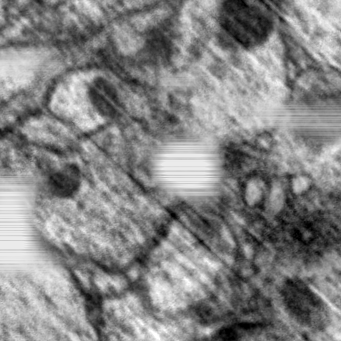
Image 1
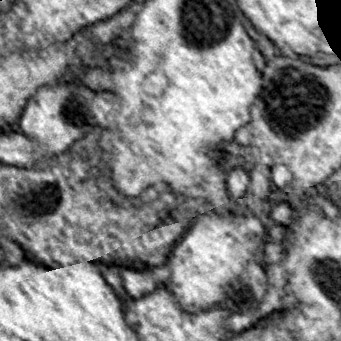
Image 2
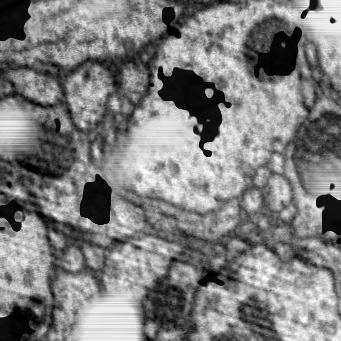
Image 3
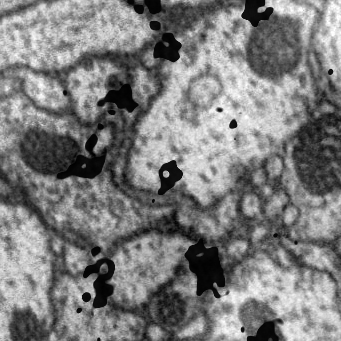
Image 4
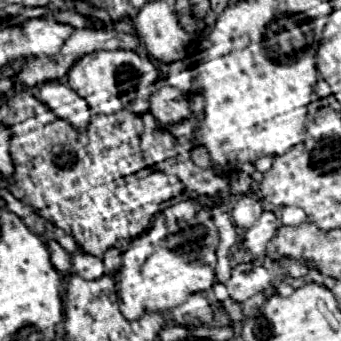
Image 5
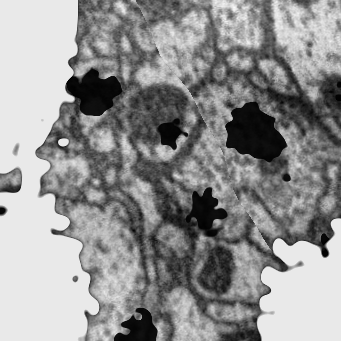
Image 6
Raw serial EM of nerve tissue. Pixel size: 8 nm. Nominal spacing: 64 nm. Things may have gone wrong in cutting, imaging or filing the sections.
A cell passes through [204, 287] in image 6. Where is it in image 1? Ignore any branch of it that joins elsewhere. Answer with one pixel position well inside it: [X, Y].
[88, 98]

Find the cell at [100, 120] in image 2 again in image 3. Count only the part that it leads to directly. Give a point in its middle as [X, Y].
[134, 78]

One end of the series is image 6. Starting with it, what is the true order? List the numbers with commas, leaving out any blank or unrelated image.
6, 5, 1, 2, 4, 3

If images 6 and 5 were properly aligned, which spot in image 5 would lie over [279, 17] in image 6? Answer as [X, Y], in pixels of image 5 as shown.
[54, 311]

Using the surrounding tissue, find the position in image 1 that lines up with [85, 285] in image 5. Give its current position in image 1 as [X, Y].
[117, 303]

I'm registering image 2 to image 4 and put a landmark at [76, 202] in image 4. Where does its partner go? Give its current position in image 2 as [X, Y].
[75, 239]

